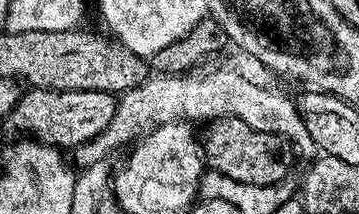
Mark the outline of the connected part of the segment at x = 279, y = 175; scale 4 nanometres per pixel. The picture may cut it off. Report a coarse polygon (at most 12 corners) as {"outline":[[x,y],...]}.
{"outline":[[236,117],[201,133],[205,163],[259,187],[283,181],[281,138]]}

